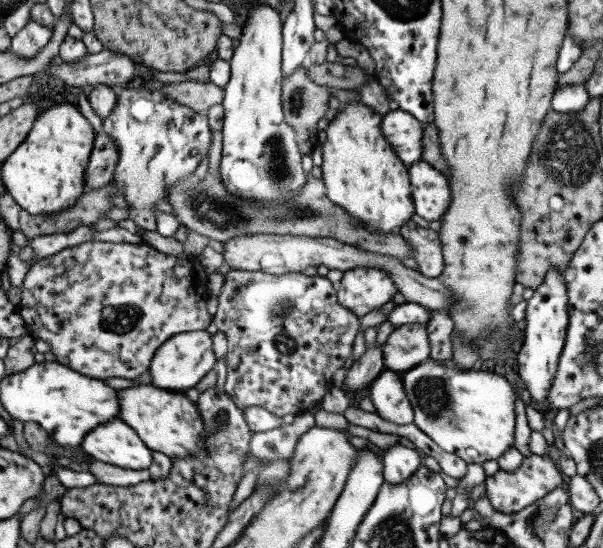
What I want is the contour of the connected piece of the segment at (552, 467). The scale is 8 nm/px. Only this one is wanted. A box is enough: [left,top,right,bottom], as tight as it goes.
[485,453,566,514]

